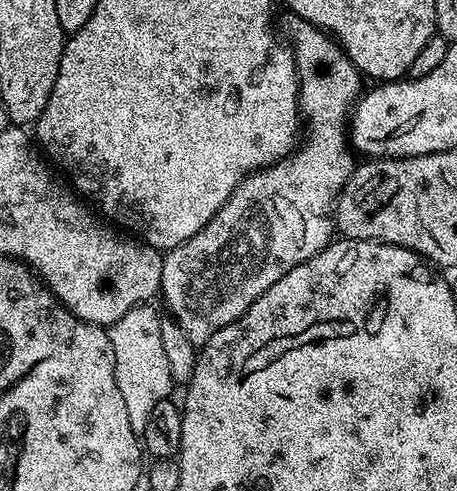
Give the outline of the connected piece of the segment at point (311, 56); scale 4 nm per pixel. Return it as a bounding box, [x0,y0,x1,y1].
[160,19,362,347]

